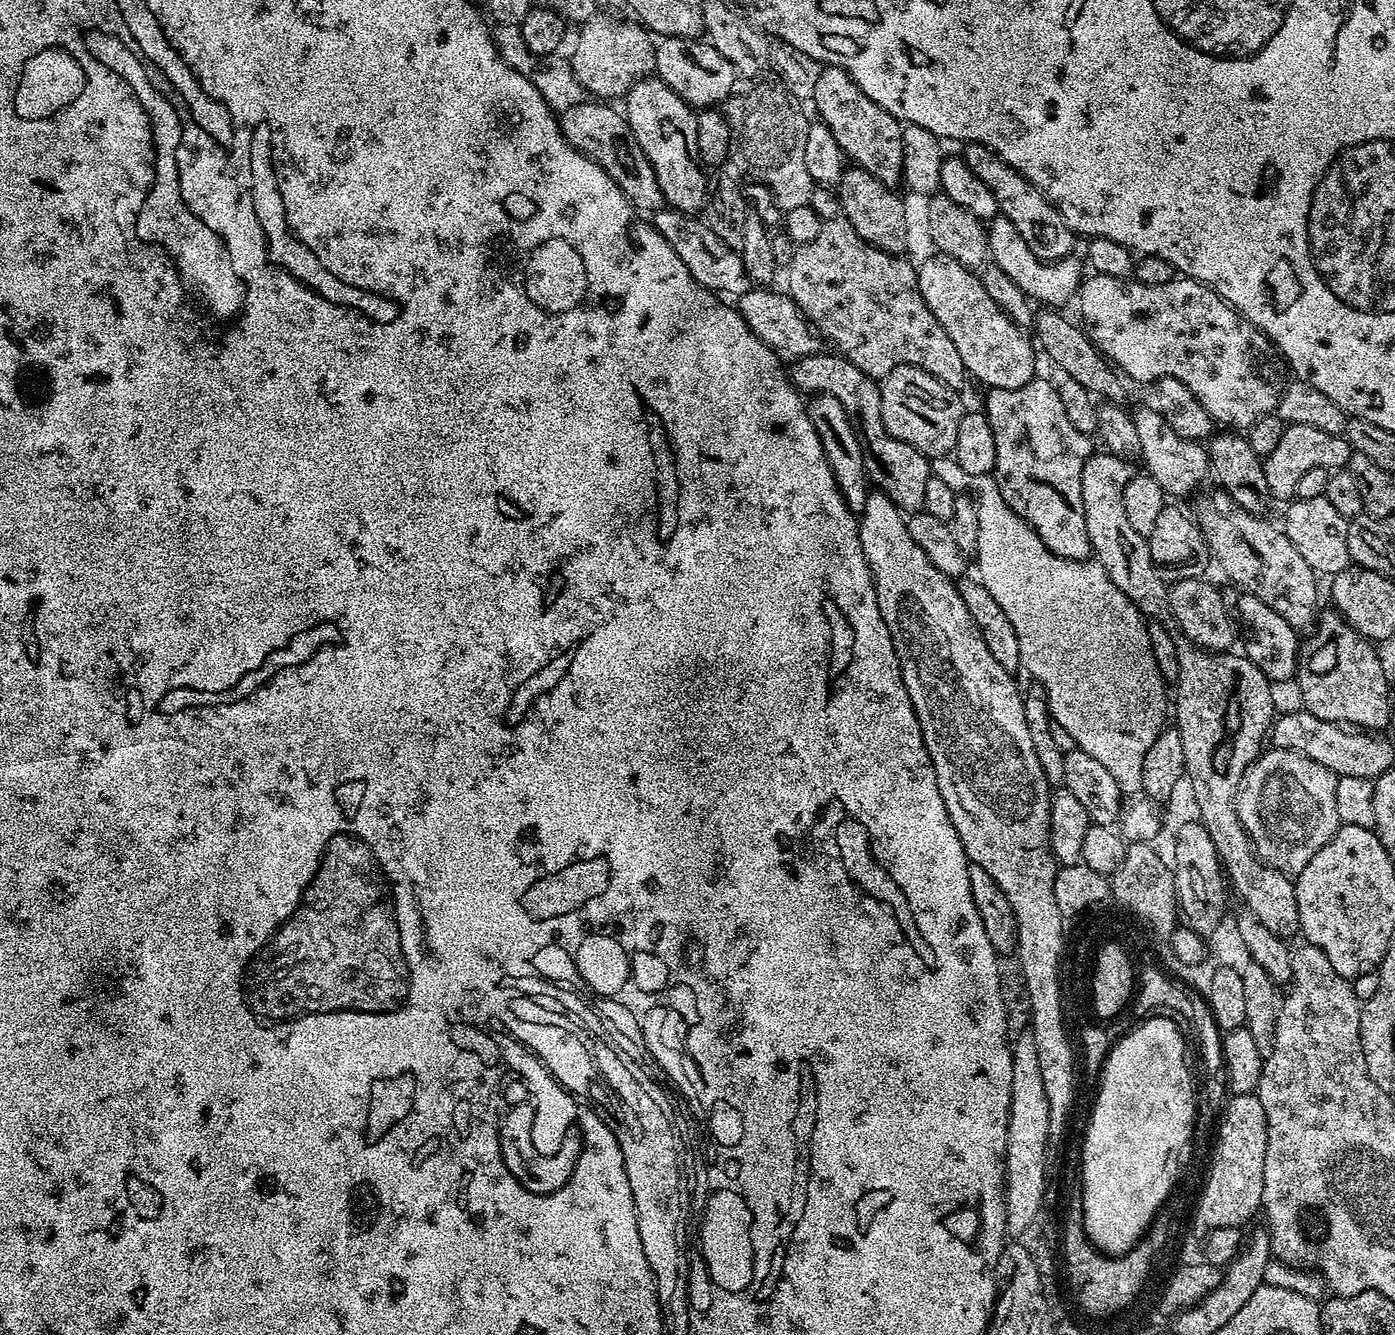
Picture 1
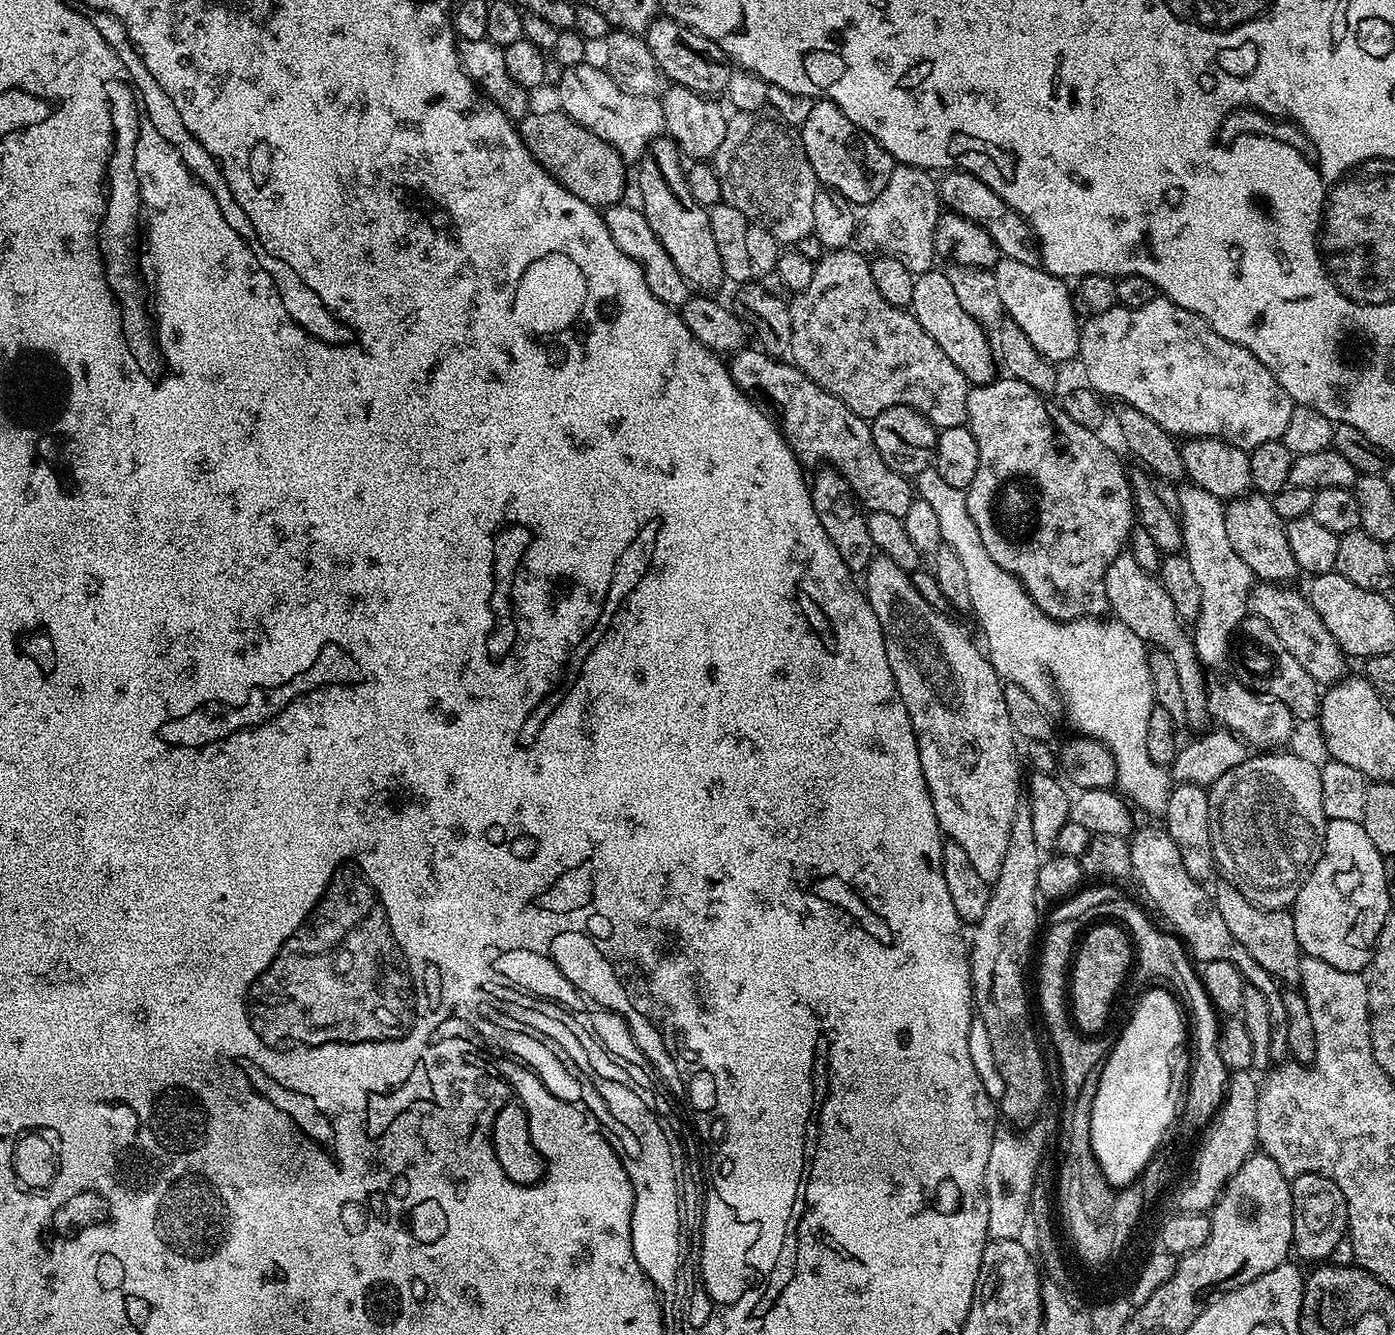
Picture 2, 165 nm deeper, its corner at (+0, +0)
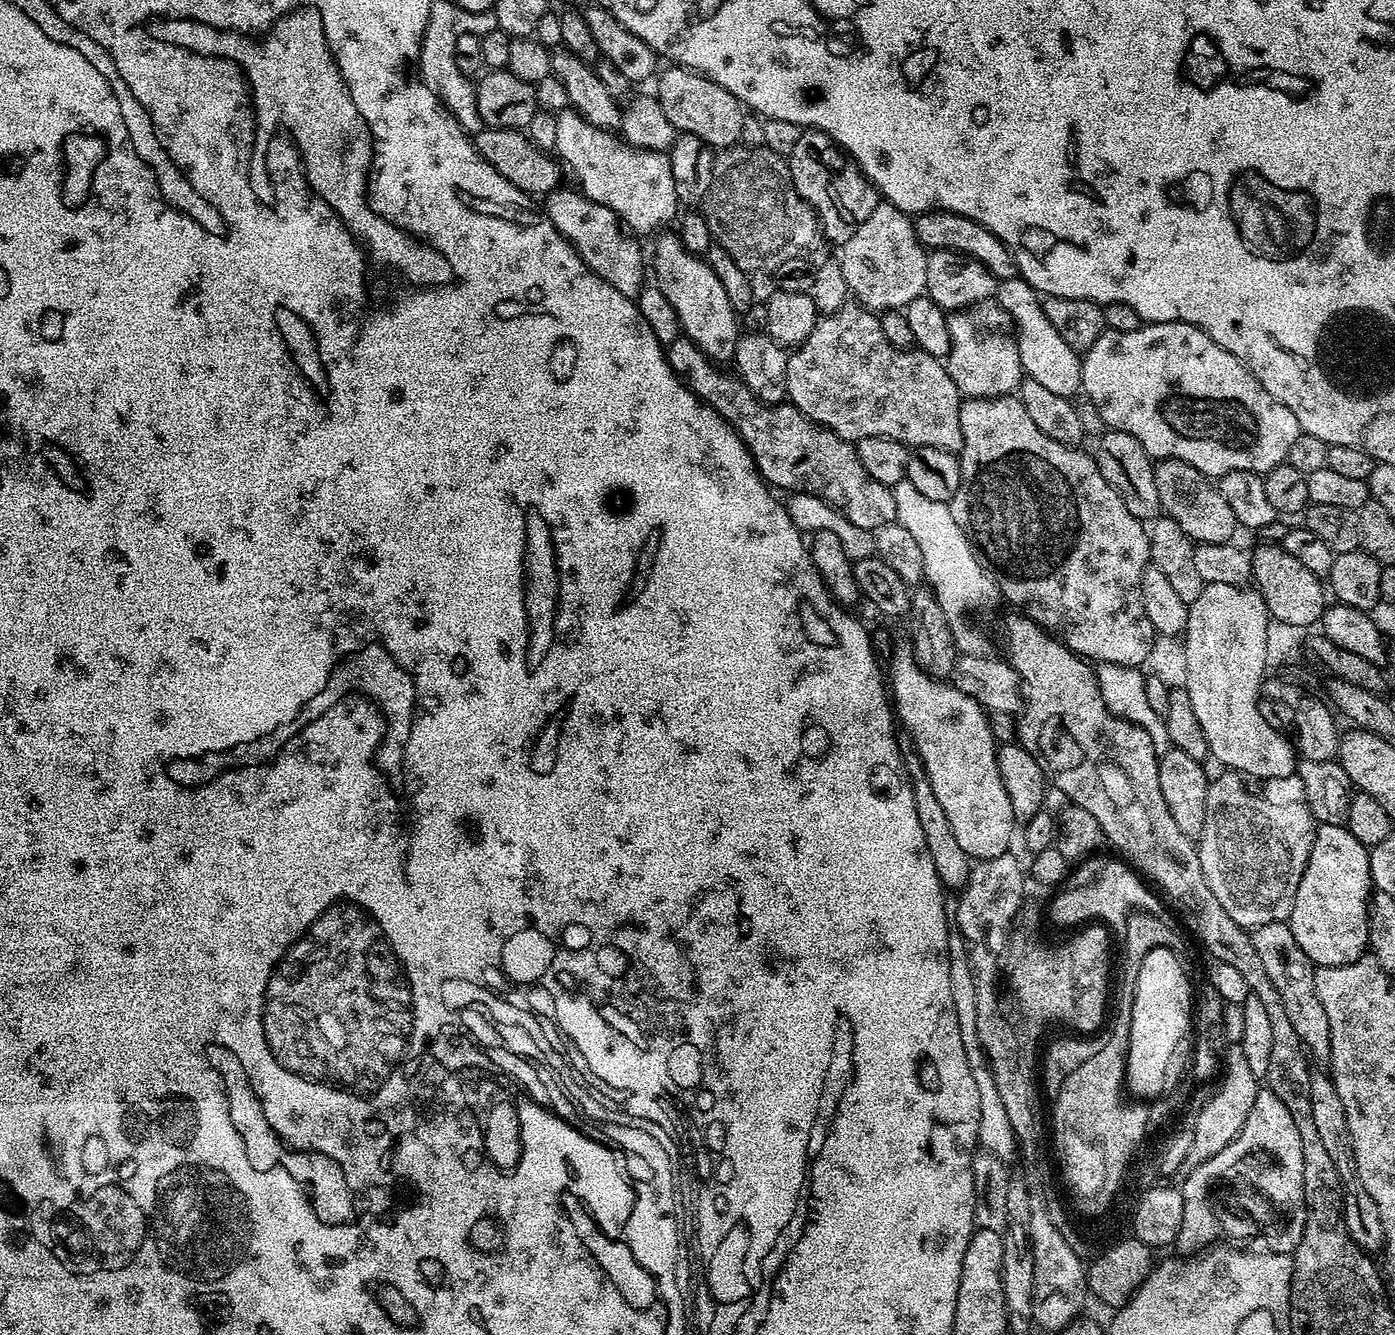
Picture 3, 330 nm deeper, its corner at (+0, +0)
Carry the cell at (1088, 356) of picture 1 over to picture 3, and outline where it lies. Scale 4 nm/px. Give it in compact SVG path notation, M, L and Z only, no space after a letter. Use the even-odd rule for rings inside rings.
M1157 460L1152 469L1163 515L1174 518L1192 541L1199 545L1229 543L1233 539L1232 535L1238 532L1234 510L1226 506L1226 498L1209 477L1181 460Z

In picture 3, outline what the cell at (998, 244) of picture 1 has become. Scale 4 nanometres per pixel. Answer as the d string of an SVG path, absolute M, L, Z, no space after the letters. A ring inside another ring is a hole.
M1017 276L1014 279L1001 281L996 287L994 297L1003 312L1014 320L1017 332L1015 334L1018 346L1020 367L1023 373L1036 382L1041 383L1046 390L1053 391L1062 397L1071 399L1081 391L1081 355L1068 346L1062 339L1062 334L1050 325L1046 318L1043 303L1036 290Z

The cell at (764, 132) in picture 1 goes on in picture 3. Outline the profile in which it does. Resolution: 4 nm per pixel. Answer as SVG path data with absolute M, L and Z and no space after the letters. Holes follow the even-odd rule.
M733 146L721 148L712 162L710 190L702 201L704 219L710 226L713 241L742 266L746 273L771 273L787 259L803 257L807 248L821 235L822 229L816 212L798 194L792 184L788 161L765 146Z

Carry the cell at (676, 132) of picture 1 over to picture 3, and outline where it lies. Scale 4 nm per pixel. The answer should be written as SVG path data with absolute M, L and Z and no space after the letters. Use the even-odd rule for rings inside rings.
M679 235L655 237L656 257L651 257L650 264L656 267L654 286L666 294L666 302L674 306L674 314L678 314L680 330L688 339L693 340L702 349L709 360L721 362L731 361L735 354L736 343L742 337L742 325L734 306L730 306L730 298L718 279L718 274L708 265L707 259L695 256L686 246L682 246Z

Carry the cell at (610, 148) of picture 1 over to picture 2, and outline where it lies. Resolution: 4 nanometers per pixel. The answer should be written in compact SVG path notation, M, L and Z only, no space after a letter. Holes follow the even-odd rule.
M558 108L528 112L518 122L520 137L536 161L566 190L597 210L623 201L626 162L604 139L574 123Z

